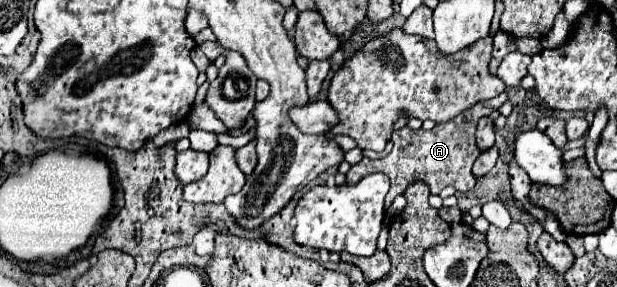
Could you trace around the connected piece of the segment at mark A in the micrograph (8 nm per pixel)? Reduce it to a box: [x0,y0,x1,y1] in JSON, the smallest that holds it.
[346,91,508,208]

